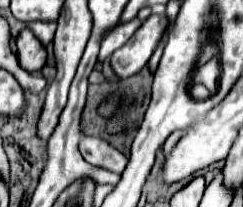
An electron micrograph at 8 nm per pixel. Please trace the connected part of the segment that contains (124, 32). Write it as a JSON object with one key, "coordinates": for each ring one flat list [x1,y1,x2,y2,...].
{"coordinates":[[132,19,132,21,128,21,126,25,120,25,120,27,116,27,116,29,112,29,112,33,102,41,102,45,100,45,100,55,98,55,98,61,102,63,106,57,110,57,116,49,120,49,134,33,136,33,136,29,142,25,142,21,140,19]]}

